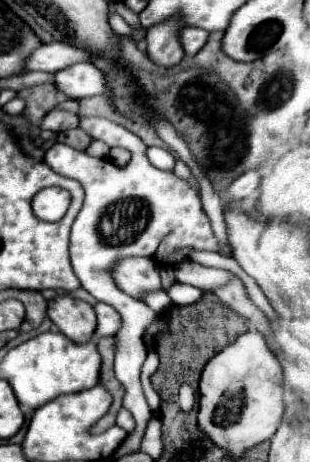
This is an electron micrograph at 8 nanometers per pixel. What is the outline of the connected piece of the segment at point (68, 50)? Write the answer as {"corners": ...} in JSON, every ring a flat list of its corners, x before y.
{"corners":[[51,42,51,44,43,44,27,58,27,70,43,70,55,74,79,62,93,64,91,52,87,52,85,48,75,48,73,44]]}

